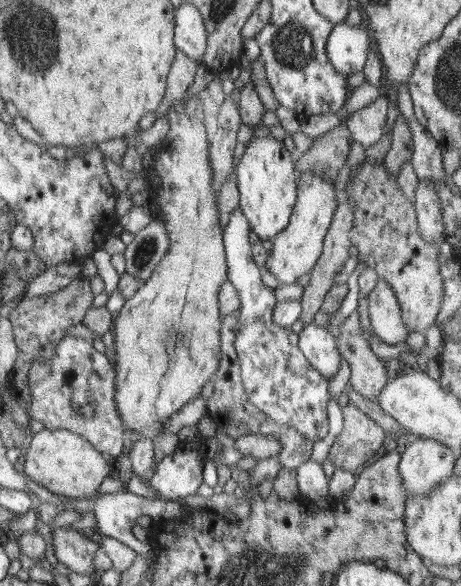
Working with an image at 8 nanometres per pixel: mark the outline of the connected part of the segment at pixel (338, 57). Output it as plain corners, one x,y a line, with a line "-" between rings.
346,20
341,23
335,24
332,32
329,34
327,41
327,57
330,59
331,65
345,76
350,76
357,71
364,69
364,65
369,56
369,47
371,41
371,32
367,26
348,25

